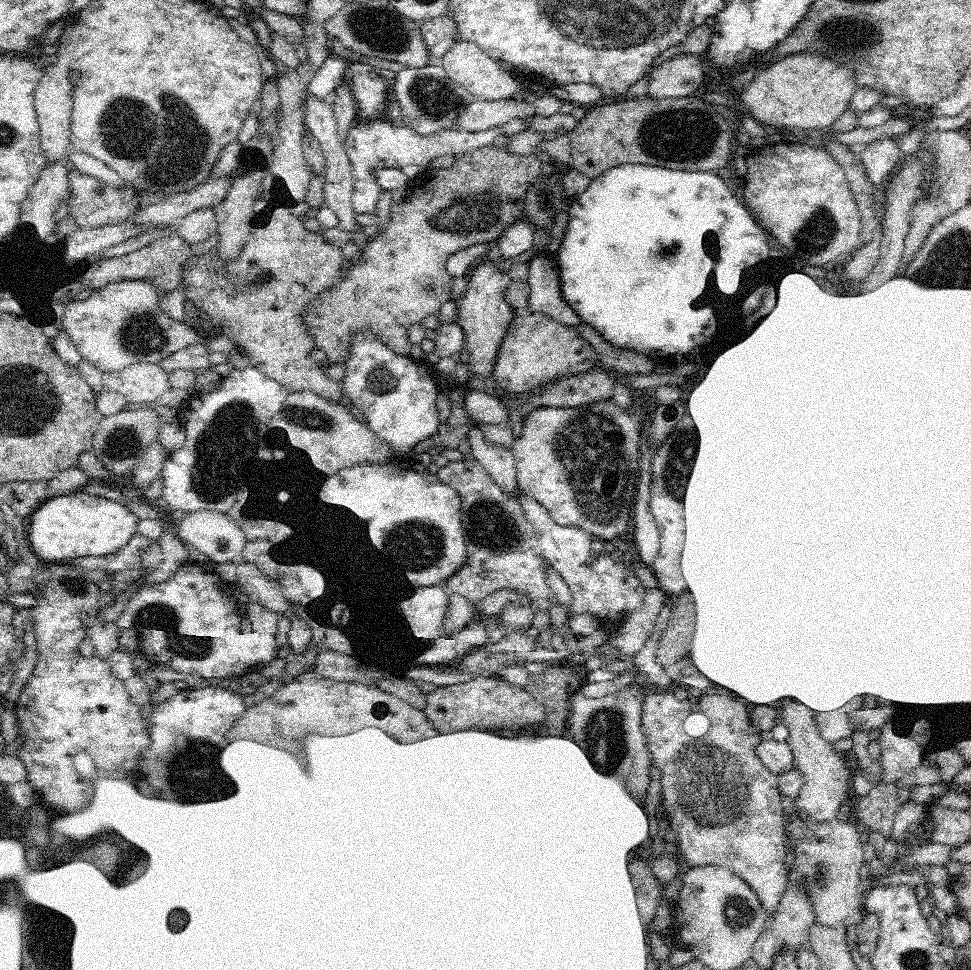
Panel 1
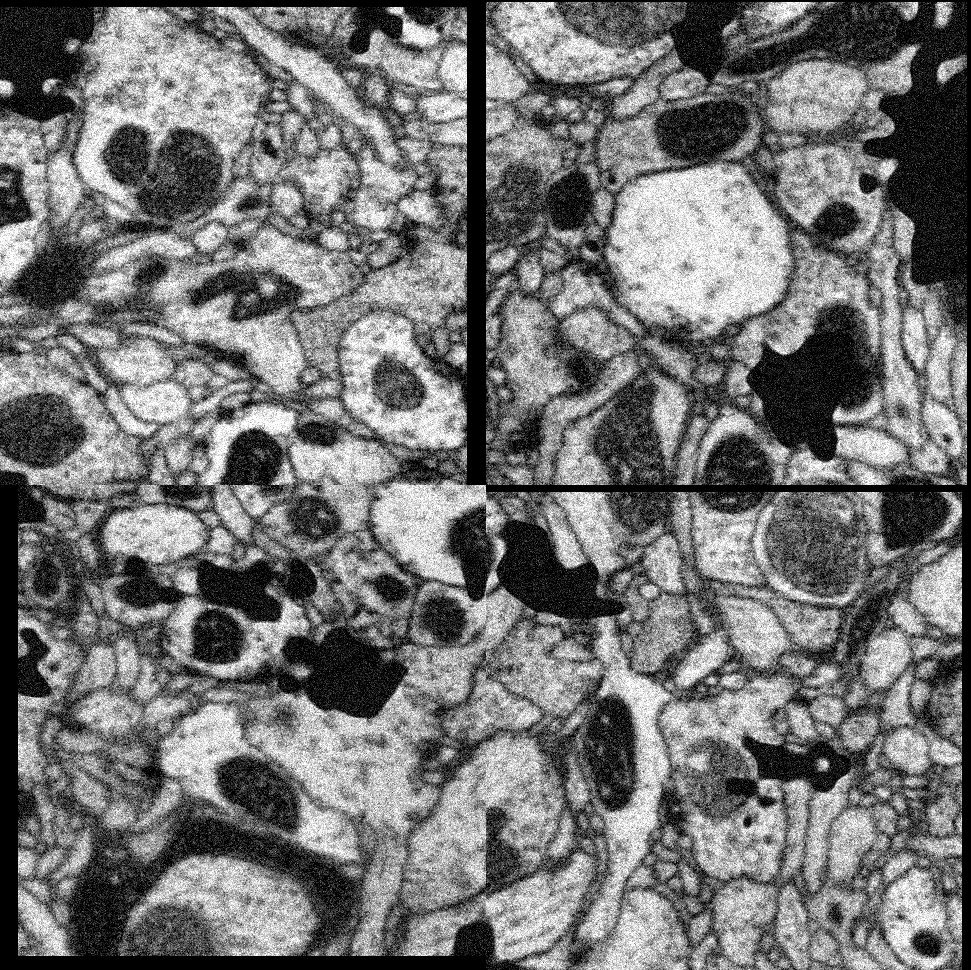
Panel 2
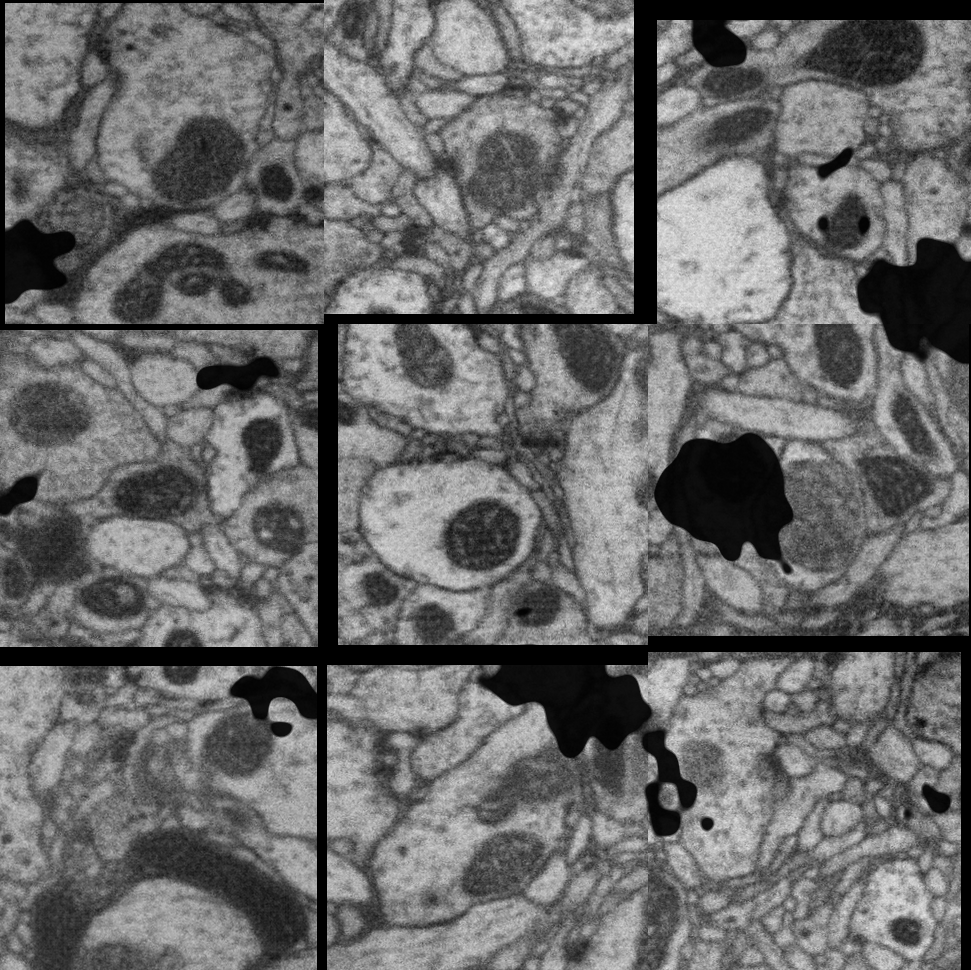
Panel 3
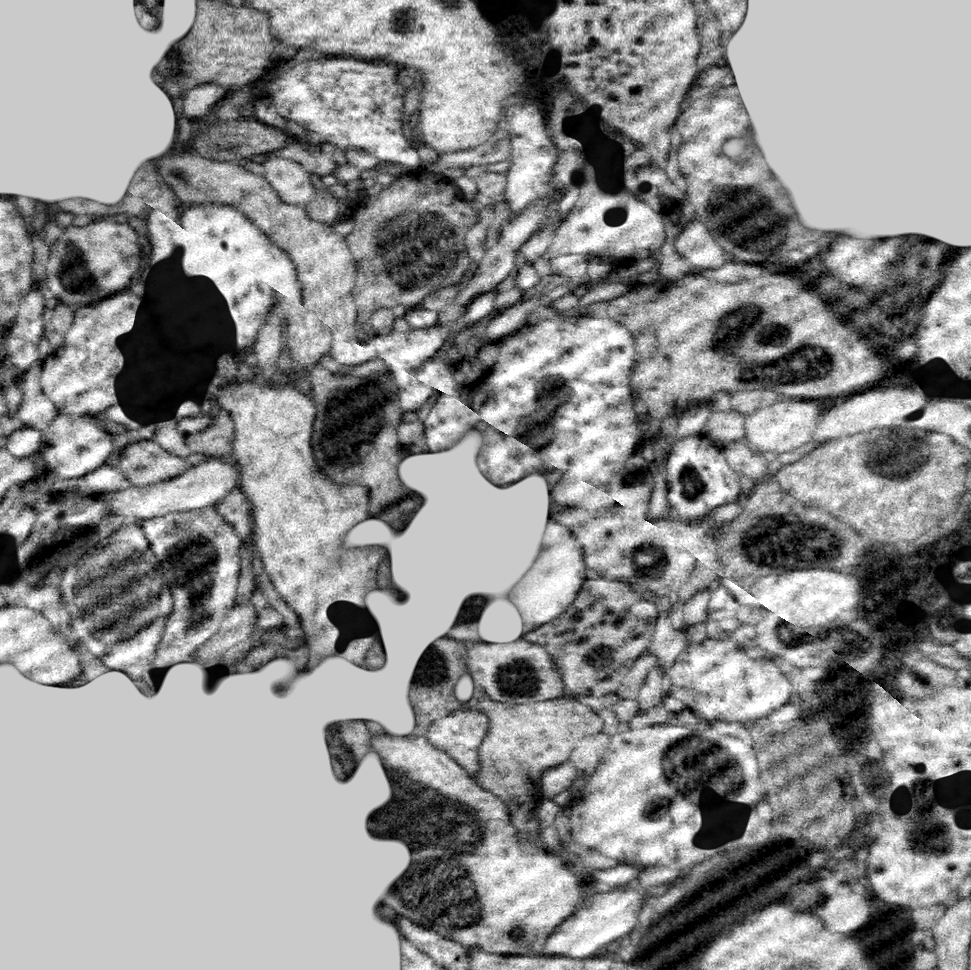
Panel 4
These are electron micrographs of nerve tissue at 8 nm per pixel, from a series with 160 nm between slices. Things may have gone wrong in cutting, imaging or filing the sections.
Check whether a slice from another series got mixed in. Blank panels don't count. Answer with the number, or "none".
none

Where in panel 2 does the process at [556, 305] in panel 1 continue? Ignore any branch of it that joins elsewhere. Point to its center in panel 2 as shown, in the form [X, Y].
[583, 285]

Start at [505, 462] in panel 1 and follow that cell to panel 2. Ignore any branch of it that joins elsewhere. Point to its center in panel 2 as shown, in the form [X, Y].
[620, 750]

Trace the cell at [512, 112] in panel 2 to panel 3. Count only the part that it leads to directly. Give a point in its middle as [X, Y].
[439, 103]

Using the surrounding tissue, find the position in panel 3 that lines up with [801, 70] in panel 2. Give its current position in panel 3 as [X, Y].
[807, 84]

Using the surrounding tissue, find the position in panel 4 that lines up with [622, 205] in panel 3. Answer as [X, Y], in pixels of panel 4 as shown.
[312, 296]

